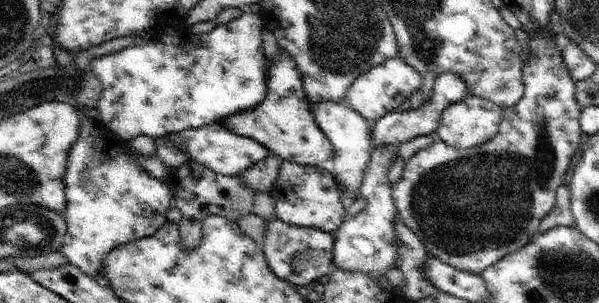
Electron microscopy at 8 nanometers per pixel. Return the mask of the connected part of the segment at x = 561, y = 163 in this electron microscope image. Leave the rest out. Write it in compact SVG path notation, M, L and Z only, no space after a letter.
M525 31L525 33L529 38L529 53L527 60L523 61L522 69L523 85L525 86L524 94L517 105L502 110L503 117L499 131L496 133L494 139L474 148L455 149L455 147L451 147L435 137L431 145L417 150L417 153L405 162L400 180L395 182L395 185L392 187L392 198L398 211L398 217L415 233L419 241L423 243L423 247L425 247L427 253L465 273L480 275L484 269L497 263L502 257L516 252L526 243L529 243L531 237L537 233L543 218L553 209L556 200L556 191L562 185L567 171L573 168L573 164L582 149L581 134L583 131L579 119L581 119L583 108L579 105L577 97L575 97L576 82L569 75L569 71L563 61L562 50L556 46L556 35L549 35L547 31L537 31L537 33L527 33Z

